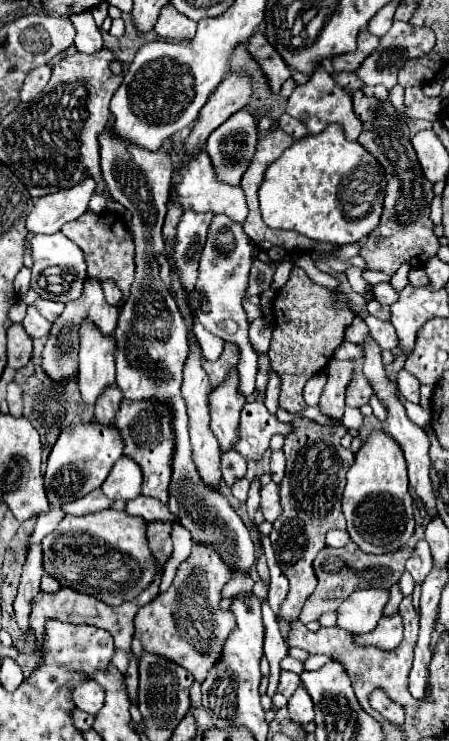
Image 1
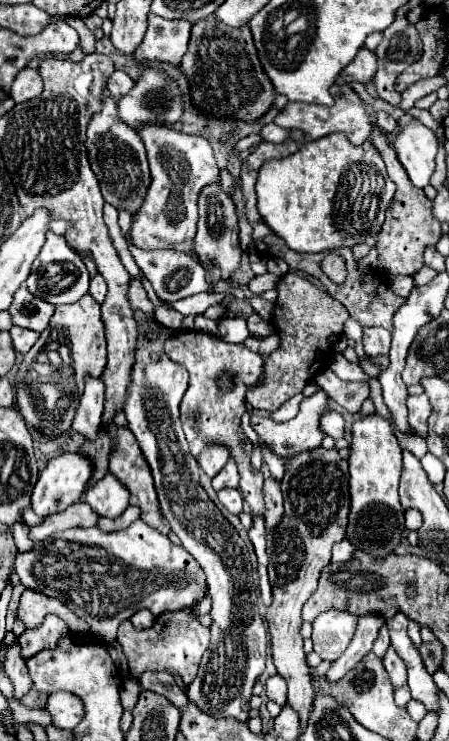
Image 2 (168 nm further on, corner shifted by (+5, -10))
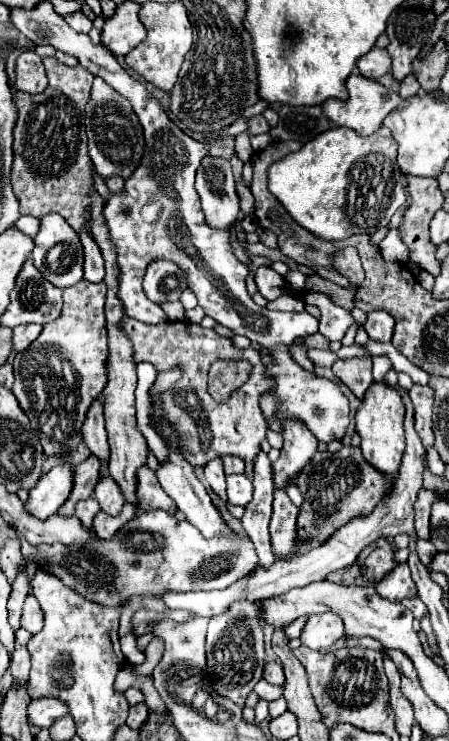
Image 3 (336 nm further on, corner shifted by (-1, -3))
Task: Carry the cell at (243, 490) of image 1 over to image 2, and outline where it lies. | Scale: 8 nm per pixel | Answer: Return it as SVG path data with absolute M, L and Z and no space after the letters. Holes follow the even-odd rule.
M223 488L217 492L219 502L231 512L231 514L241 514L241 506L243 506L243 496L239 490L235 488Z

